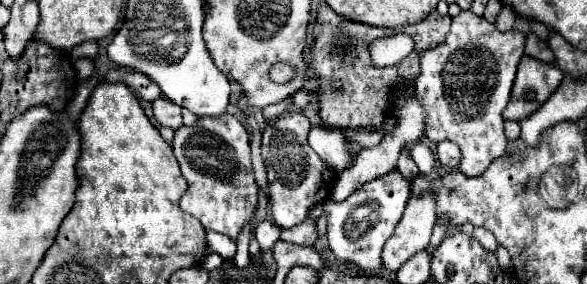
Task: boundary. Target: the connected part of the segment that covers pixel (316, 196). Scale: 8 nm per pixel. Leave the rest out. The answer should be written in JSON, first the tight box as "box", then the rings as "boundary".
{"box":[261,111,333,229],"boundary":[[[293,111],[287,117],[281,117],[273,123],[269,123],[263,131],[263,143],[261,143],[261,157],[267,167],[269,177],[269,197],[271,197],[271,211],[273,211],[273,223],[281,229],[291,229],[305,221],[309,207],[319,203],[321,189],[327,187],[327,197],[331,195],[333,187],[333,171],[325,167],[325,163],[315,155],[315,151],[307,143],[311,123],[309,119]]]}

